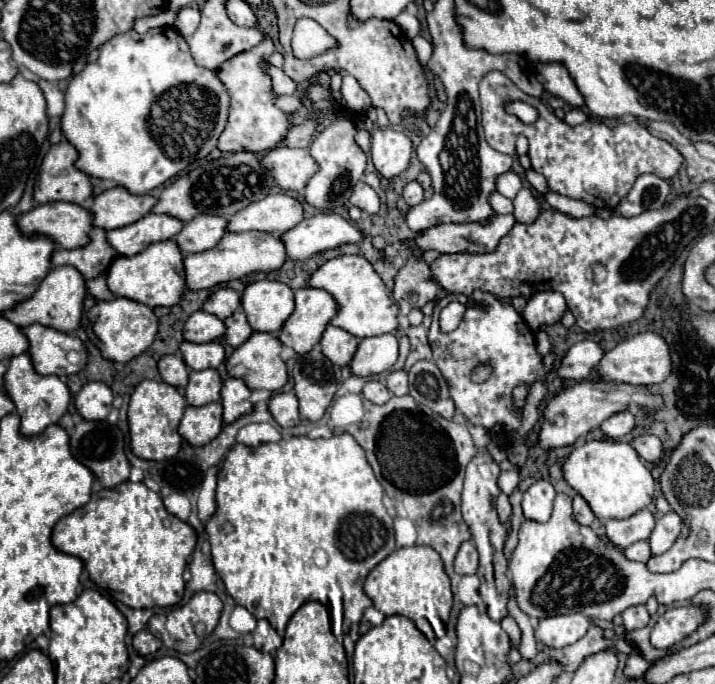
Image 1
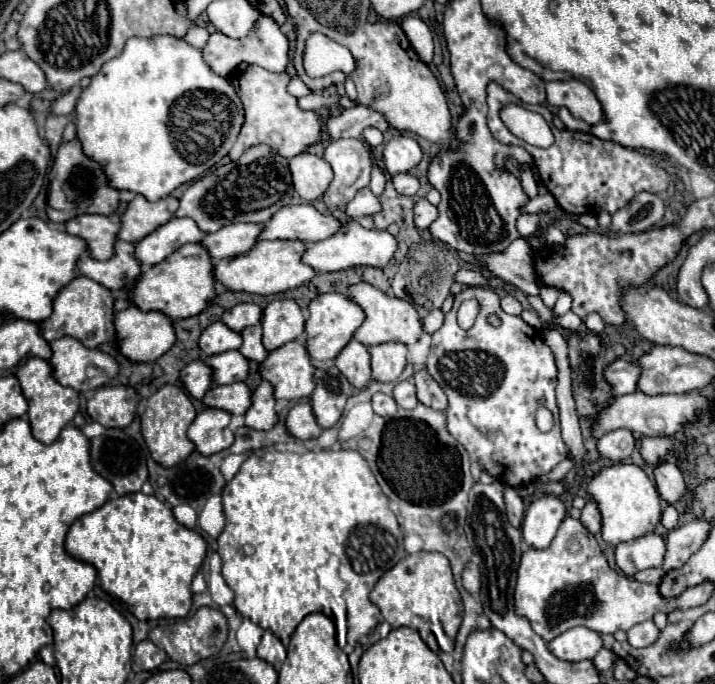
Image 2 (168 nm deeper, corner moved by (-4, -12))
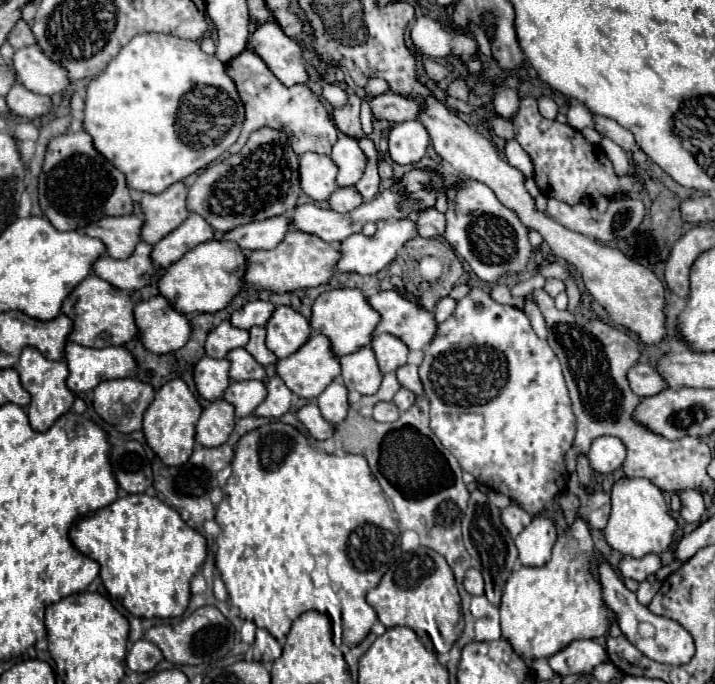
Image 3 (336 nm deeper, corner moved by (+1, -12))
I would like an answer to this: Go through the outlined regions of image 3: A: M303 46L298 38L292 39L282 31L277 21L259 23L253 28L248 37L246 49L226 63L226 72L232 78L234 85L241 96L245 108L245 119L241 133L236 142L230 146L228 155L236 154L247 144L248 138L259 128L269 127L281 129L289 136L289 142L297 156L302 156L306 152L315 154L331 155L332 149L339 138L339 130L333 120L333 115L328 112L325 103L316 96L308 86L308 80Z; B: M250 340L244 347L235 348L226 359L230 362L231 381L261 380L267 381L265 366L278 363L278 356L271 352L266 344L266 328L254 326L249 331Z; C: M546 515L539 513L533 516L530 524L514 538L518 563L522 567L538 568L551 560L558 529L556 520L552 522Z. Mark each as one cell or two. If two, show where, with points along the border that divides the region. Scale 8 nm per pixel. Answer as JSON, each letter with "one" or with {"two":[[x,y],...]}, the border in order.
{"A":{"two":[[247,49],[255,51],[267,67],[285,85],[304,84]]},"B":{"two":[[244,347],[254,358],[264,366]]},"C":"one"}

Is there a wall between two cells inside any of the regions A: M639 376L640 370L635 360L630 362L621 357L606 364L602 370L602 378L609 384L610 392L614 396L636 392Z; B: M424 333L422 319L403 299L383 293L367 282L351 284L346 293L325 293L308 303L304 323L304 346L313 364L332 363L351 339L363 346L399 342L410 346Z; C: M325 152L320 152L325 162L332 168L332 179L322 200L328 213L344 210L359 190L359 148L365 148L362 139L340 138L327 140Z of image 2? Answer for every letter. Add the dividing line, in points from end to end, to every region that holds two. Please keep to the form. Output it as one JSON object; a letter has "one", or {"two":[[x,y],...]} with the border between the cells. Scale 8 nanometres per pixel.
{"A":"one","B":{"two":[[346,293],[360,307],[364,315],[363,321],[352,333],[353,338]]},"C":"one"}

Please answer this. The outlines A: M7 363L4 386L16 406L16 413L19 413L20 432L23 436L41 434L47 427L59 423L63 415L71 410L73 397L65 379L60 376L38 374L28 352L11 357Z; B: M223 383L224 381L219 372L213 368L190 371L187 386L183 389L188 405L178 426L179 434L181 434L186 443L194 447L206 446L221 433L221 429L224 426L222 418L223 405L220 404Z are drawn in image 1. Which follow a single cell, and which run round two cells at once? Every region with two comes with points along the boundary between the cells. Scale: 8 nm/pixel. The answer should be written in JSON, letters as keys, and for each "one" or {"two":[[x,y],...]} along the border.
{"A":"one","B":{"two":[[219,402],[211,401],[202,405],[188,405]]}}

